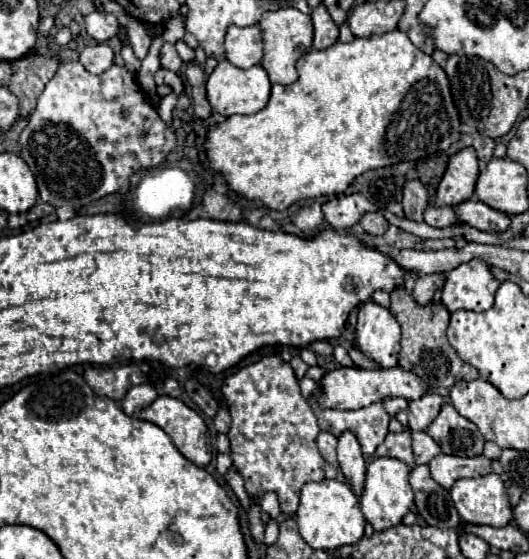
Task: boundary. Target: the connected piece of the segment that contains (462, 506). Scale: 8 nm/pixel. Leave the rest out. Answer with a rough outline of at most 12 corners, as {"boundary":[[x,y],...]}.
{"boundary":[[496,473],[458,479],[450,493],[466,523],[504,527],[512,519]]}

